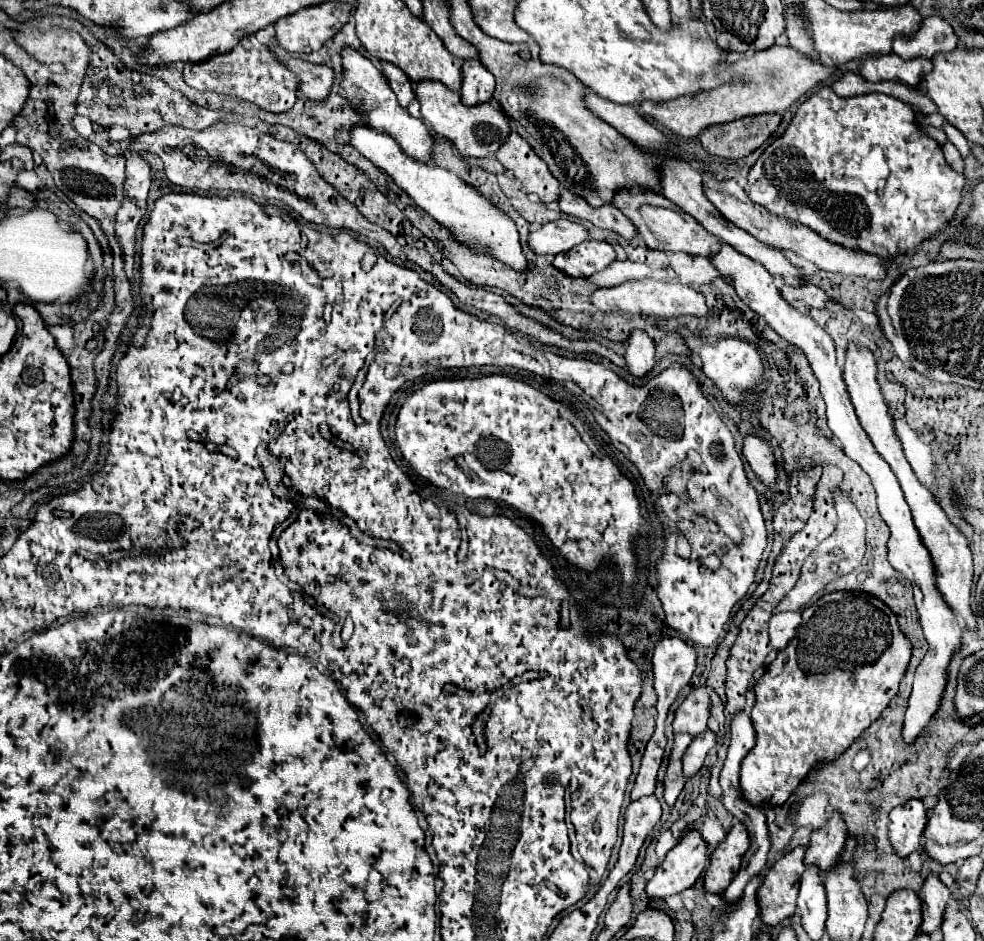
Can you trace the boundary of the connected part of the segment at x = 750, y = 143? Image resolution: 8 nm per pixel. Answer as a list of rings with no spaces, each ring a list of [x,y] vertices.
[[[779,113],[751,115],[717,127],[707,127],[699,139],[707,153],[721,159],[741,159],[761,147],[781,123]]]

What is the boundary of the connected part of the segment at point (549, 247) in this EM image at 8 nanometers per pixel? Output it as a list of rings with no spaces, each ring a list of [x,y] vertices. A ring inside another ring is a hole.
[[[557,219],[531,231],[529,247],[537,255],[557,255],[573,249],[585,239],[589,239],[589,231],[583,225],[569,219]]]

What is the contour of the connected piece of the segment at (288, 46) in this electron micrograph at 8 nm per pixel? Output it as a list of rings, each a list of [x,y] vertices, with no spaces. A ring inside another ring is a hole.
[[[325,1],[315,7],[305,7],[287,19],[273,23],[277,43],[289,53],[311,53],[323,47],[347,23],[345,5]],[[339,9],[339,15],[333,11]]]

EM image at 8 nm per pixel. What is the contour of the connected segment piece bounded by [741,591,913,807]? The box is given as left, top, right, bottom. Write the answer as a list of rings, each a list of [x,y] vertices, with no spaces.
[[[833,591],[833,593],[825,593],[813,605],[809,605],[803,611],[803,621],[799,625],[795,637],[791,639],[791,643],[783,651],[777,653],[775,661],[769,663],[765,675],[753,687],[755,695],[757,695],[757,703],[751,711],[751,719],[753,719],[753,727],[757,731],[757,745],[749,751],[749,755],[741,763],[741,789],[743,789],[745,799],[749,803],[755,803],[755,805],[761,805],[761,807],[767,807],[767,801],[771,805],[783,805],[789,799],[789,795],[795,791],[795,787],[803,781],[803,777],[807,775],[807,771],[811,767],[815,767],[819,761],[827,761],[827,759],[831,761],[831,759],[839,757],[865,729],[869,729],[869,725],[891,703],[891,699],[897,693],[899,681],[905,675],[905,669],[911,661],[911,651],[913,651],[911,641],[903,635],[903,631],[897,623],[897,615],[881,599],[875,599],[875,595],[863,595],[863,591]]]

